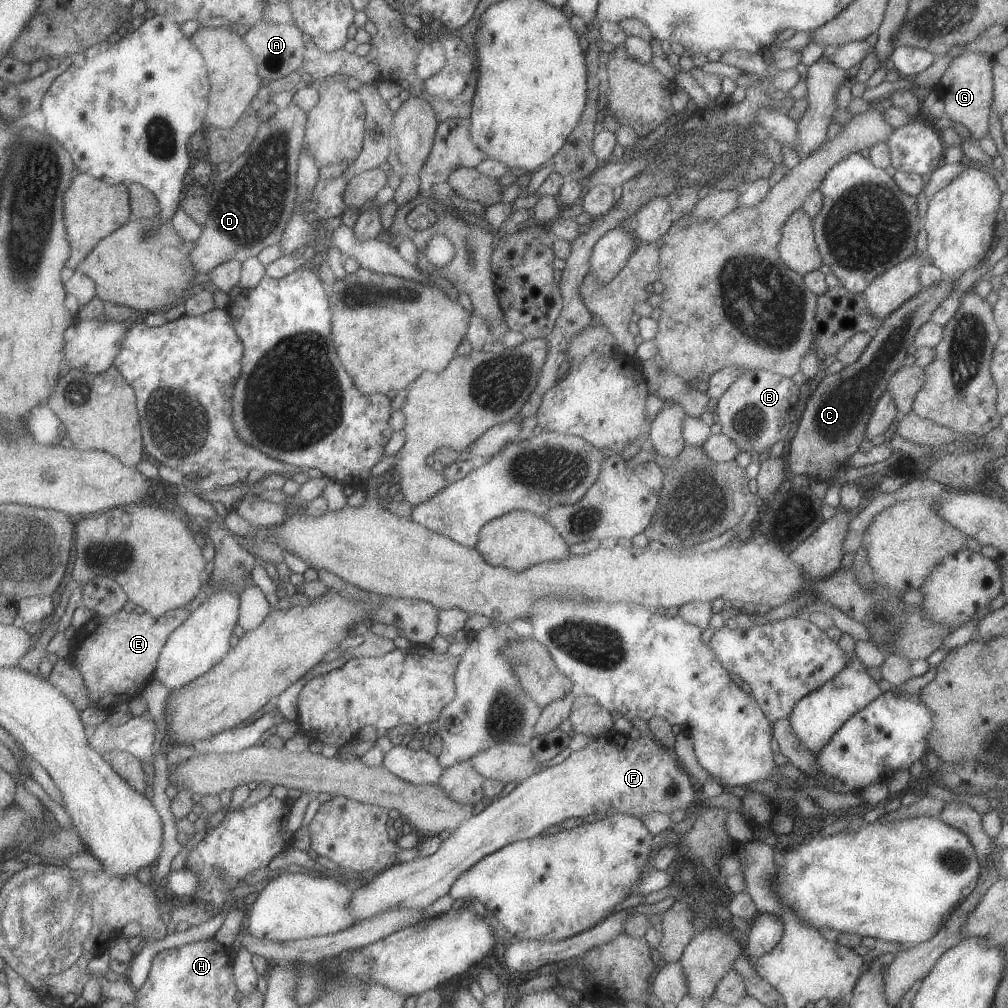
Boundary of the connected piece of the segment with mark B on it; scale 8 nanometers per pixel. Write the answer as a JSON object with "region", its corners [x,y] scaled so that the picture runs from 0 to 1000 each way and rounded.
{"region":[[[740,366],[712,395],[708,415],[715,423],[714,429],[725,436],[734,447],[755,450],[783,431],[780,424],[788,415],[791,399],[793,384],[785,374],[757,366]]]}

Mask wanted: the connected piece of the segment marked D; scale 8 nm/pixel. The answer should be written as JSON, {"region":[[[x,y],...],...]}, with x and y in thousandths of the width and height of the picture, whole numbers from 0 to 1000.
{"region":[[[288,101],[281,109],[275,107],[267,123],[264,120],[258,121],[257,129],[245,149],[230,159],[223,170],[212,171],[211,188],[203,193],[208,206],[206,215],[199,234],[193,239],[193,244],[188,250],[188,259],[194,270],[206,271],[216,262],[225,259],[240,261],[247,254],[253,254],[261,246],[276,240],[294,195],[294,169],[299,148],[302,147],[303,126],[304,112],[296,104]]]}

